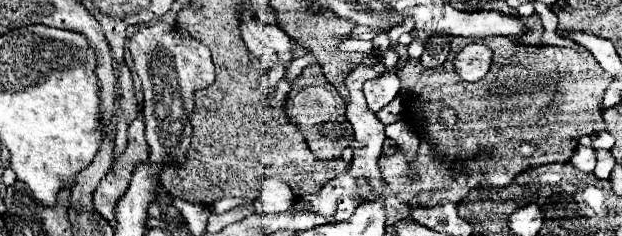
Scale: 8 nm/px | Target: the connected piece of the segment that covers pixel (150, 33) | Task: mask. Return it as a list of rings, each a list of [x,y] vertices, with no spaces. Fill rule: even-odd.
[[[159,21],[141,27],[129,39],[129,51],[135,61],[135,71],[145,91],[145,127],[151,147],[149,159],[163,159],[165,165],[181,163],[191,141],[189,115],[193,113],[193,95],[197,89],[209,87],[215,79],[215,67],[209,49],[177,25]]]

